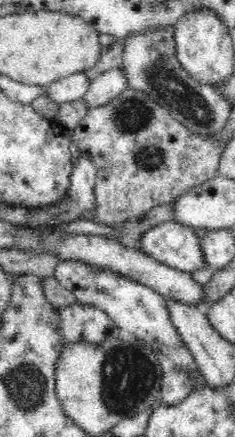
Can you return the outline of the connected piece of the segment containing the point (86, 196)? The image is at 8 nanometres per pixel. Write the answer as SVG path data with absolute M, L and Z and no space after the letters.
M84 154L73 165L71 173L71 185L67 190L66 198L45 209L27 211L27 227L41 229L45 226L59 228L75 221L85 219L85 213L95 214L95 181L97 168Z

